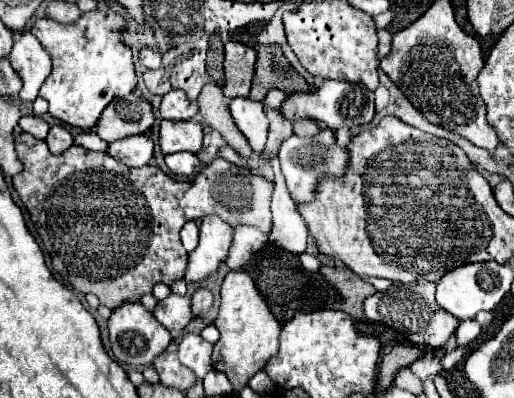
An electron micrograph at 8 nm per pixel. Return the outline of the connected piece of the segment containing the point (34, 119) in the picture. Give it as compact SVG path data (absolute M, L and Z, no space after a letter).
M23 116L23 118L19 120L19 126L21 126L25 132L33 134L35 138L39 138L39 140L45 140L47 134L49 134L49 128L51 128L51 126L49 126L43 118L39 118L39 116Z

